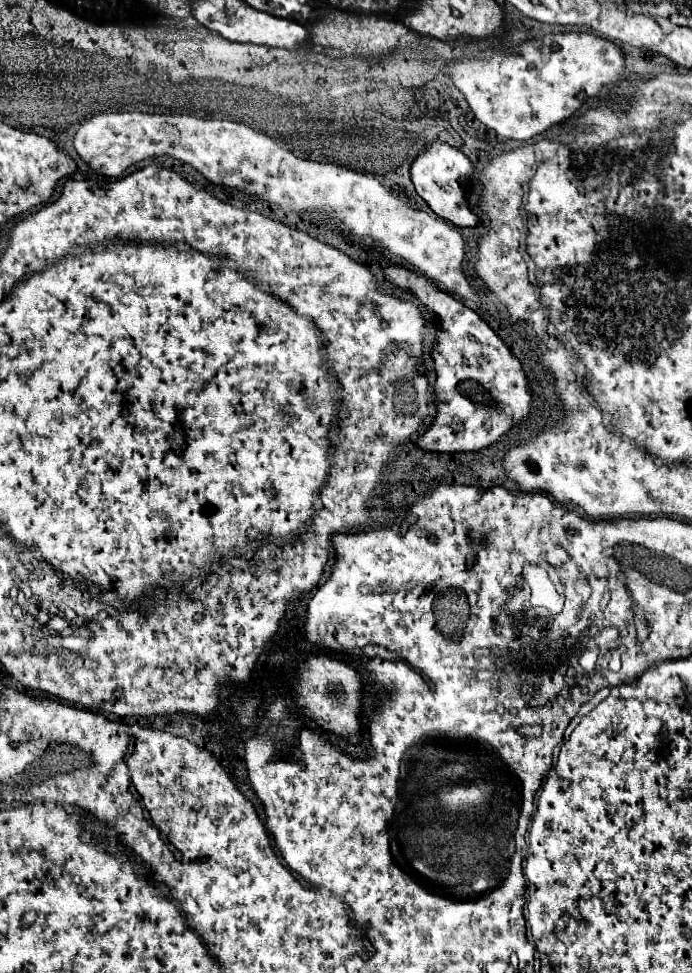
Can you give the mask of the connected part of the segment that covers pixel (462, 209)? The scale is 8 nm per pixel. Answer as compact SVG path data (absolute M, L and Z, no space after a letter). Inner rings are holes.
M432 143L432 145L424 147L416 155L416 159L410 167L410 177L412 177L416 193L430 205L430 209L438 217L442 217L458 227L478 225L478 217L470 211L468 199L466 199L466 189L468 189L468 181L470 181L472 173L474 171L472 171L470 159L462 151L458 151L446 143ZM466 175L468 175L468 179L464 179Z

